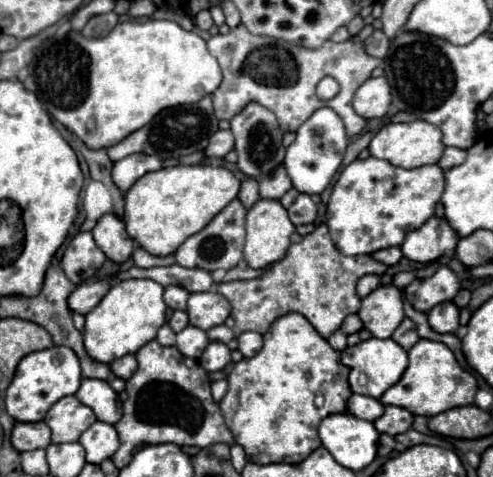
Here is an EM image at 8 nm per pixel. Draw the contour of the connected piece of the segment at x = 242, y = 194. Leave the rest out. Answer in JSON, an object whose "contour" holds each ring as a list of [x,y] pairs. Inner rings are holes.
{"contour":[[[247,179],[247,181],[241,185],[241,191],[239,191],[239,201],[243,203],[243,207],[245,207],[245,209],[251,209],[251,207],[259,201],[257,181],[255,181],[255,179]]]}

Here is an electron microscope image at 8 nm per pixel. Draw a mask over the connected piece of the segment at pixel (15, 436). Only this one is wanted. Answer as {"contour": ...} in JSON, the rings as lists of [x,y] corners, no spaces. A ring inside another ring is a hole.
{"contour":[[[39,421],[39,423],[15,423],[13,433],[11,433],[11,445],[23,453],[31,449],[45,449],[51,443],[51,431],[49,427]]]}

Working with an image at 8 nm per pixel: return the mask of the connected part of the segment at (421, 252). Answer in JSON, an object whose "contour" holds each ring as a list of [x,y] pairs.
{"contour":[[[431,217],[405,237],[401,251],[411,261],[431,263],[443,257],[447,251],[453,251],[457,241],[459,235],[445,217]]]}

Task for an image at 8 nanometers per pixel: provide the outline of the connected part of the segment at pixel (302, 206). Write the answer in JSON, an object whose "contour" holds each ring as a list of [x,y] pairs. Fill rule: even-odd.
{"contour":[[[301,193],[295,197],[293,205],[287,209],[289,211],[289,219],[293,225],[303,225],[303,223],[313,223],[317,217],[317,207],[311,201],[309,195]]]}

